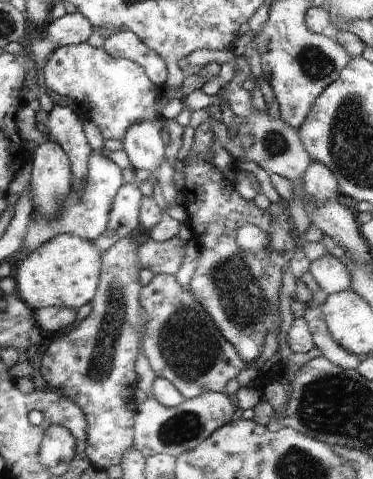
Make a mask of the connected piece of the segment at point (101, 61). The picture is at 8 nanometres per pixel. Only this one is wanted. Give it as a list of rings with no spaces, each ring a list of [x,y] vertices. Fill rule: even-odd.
[[[87,42],[66,45],[52,51],[41,72],[41,86],[58,95],[80,99],[90,107],[90,120],[96,124],[104,139],[123,141],[131,126],[160,118],[157,107],[159,88],[134,61],[111,57],[103,48],[95,49]]]

